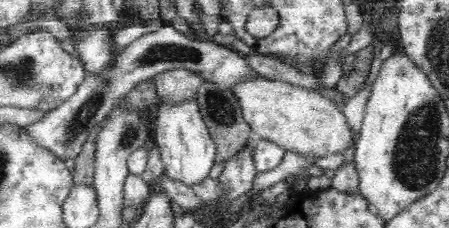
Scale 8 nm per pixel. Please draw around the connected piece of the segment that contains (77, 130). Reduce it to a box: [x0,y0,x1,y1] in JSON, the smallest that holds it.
[26,24,259,160]

